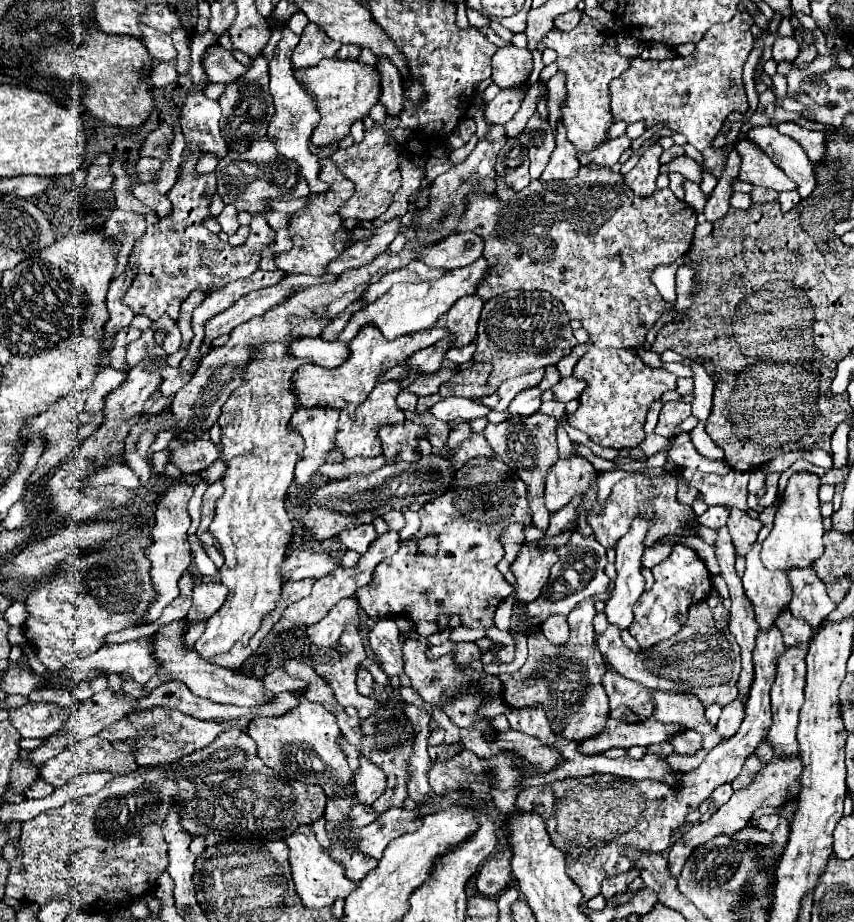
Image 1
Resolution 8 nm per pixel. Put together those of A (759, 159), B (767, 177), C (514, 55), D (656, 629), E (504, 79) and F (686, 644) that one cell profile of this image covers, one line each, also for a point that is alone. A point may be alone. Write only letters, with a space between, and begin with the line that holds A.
A B
C E
D
F

